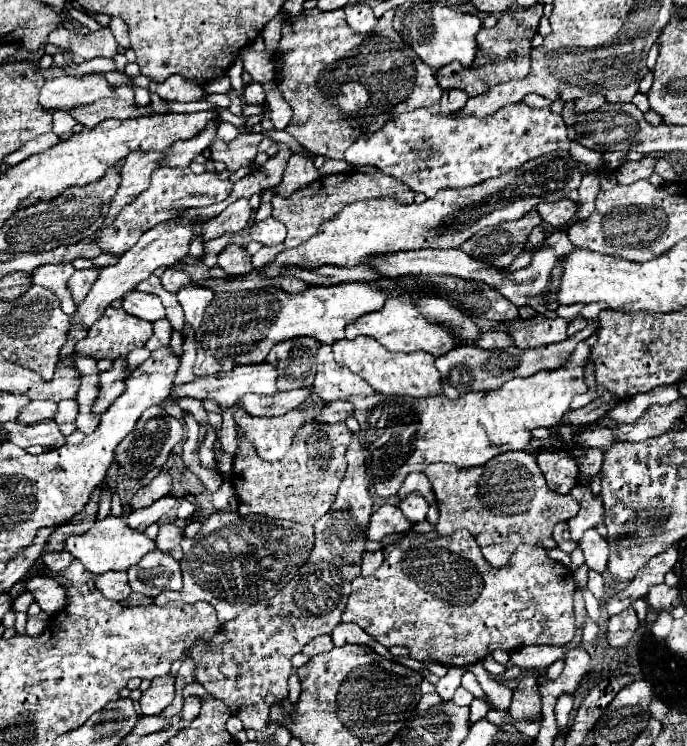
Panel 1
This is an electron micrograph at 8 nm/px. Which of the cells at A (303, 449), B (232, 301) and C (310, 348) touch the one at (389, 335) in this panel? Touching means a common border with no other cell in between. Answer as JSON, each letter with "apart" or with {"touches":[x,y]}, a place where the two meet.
{"A":"apart","B":{"touches":[365,314]},"C":"apart"}

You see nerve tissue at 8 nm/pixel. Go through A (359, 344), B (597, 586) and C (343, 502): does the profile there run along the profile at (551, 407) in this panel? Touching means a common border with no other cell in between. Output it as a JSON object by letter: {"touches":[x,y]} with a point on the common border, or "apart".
{"A":{"touches":[407,395]},"B":"apart","C":{"touches":[365,467]}}

